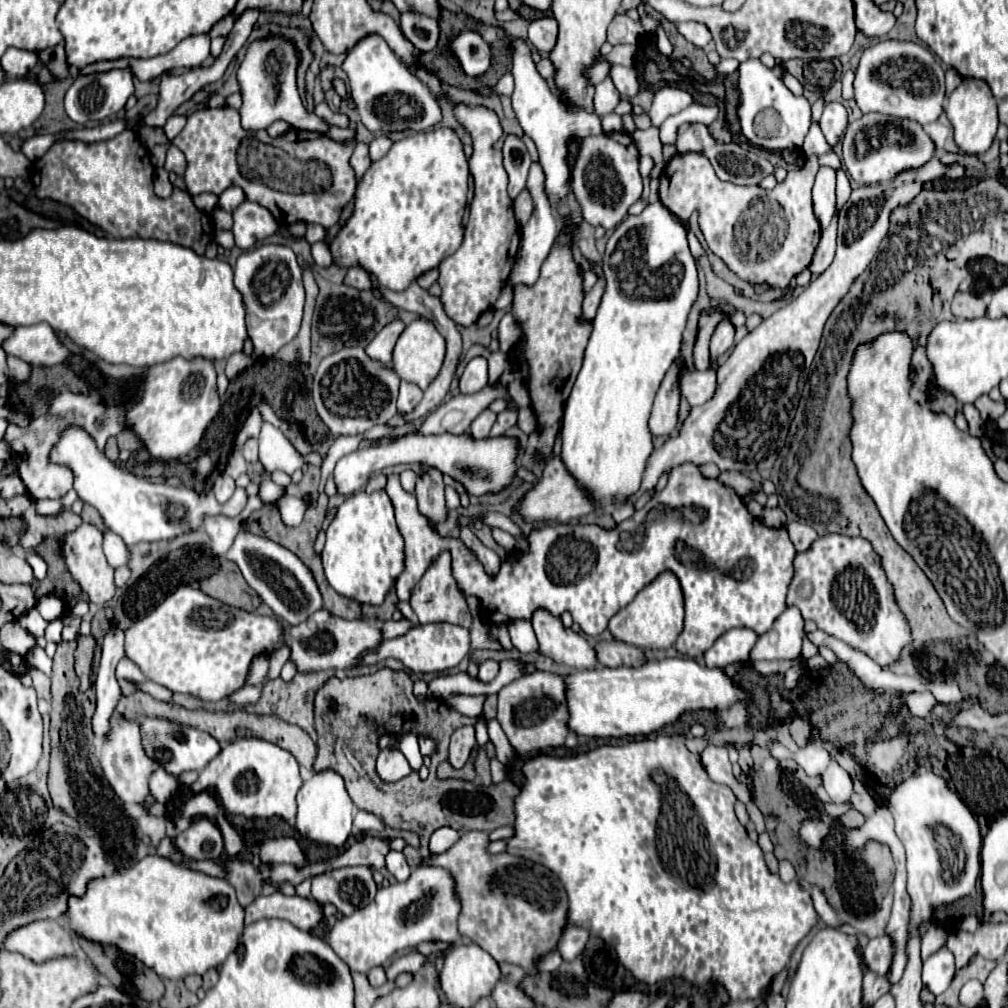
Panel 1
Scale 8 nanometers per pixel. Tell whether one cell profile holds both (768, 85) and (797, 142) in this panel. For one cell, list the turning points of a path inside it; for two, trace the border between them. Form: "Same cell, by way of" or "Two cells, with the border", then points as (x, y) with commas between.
Same cell, by way of (770, 78), (778, 87)

